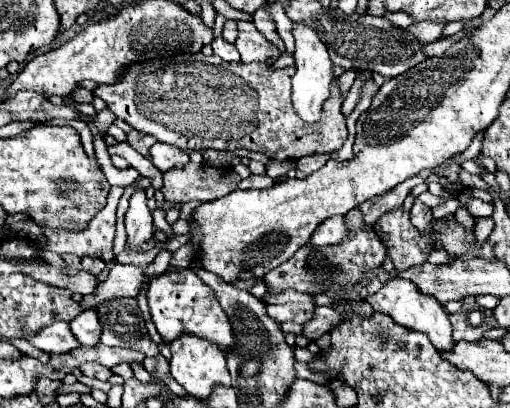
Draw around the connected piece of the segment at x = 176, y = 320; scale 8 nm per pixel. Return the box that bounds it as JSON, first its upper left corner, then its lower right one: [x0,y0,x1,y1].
[147,270,235,352]

